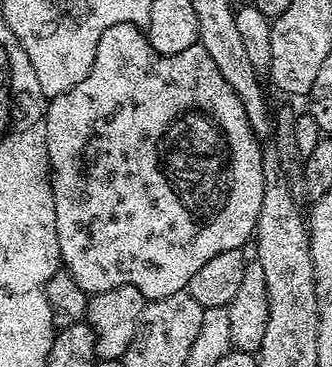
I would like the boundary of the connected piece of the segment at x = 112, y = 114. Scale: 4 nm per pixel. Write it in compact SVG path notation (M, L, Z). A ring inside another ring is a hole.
M116 24L111 26L101 36L101 41L95 54L95 62L87 78L79 82L71 90L52 97L45 109L45 129L47 130L47 154L49 155L49 171L53 181L53 201L55 202L55 230L59 238L61 263L64 271L79 282L86 294L115 290L119 286L135 286L139 294L146 300L167 298L176 292L188 289L191 278L196 272L207 266L215 254L223 254L227 250L244 249L245 243L250 243L251 237L257 230L257 219L263 204L264 182L267 179L265 165L267 160L263 155L262 141L251 130L247 122L247 114L241 116L236 113L238 98L223 82L223 74L211 62L211 54L203 50L200 42L191 45L183 54L174 56L160 56L151 46L148 35L140 27L133 24ZM185 108L205 108L209 116L217 116L217 132L161 132L177 112L185 112Z

